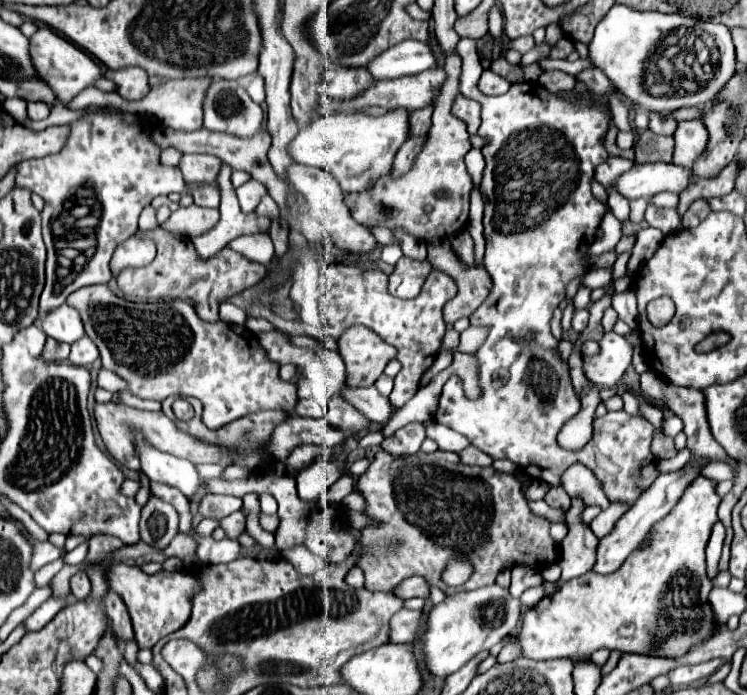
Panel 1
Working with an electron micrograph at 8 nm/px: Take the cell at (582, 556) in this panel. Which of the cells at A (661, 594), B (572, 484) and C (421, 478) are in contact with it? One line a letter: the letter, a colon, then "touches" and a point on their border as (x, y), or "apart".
A: touches (573, 577)
B: touches (581, 499)
C: touches (558, 554)

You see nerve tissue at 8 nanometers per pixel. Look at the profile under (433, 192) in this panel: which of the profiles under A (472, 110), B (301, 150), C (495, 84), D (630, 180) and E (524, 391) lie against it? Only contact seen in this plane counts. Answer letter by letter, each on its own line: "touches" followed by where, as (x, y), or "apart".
A: touches (457, 117)
B: touches (356, 190)
C: apart
D: apart
E: touches (460, 71)

